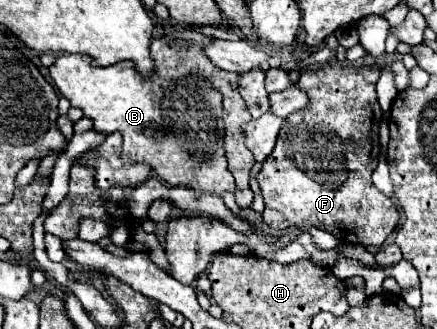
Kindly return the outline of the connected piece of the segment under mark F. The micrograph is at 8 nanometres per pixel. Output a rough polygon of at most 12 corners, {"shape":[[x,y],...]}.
{"shape":[[379,67],[299,77],[257,183],[273,229],[381,247]]}

